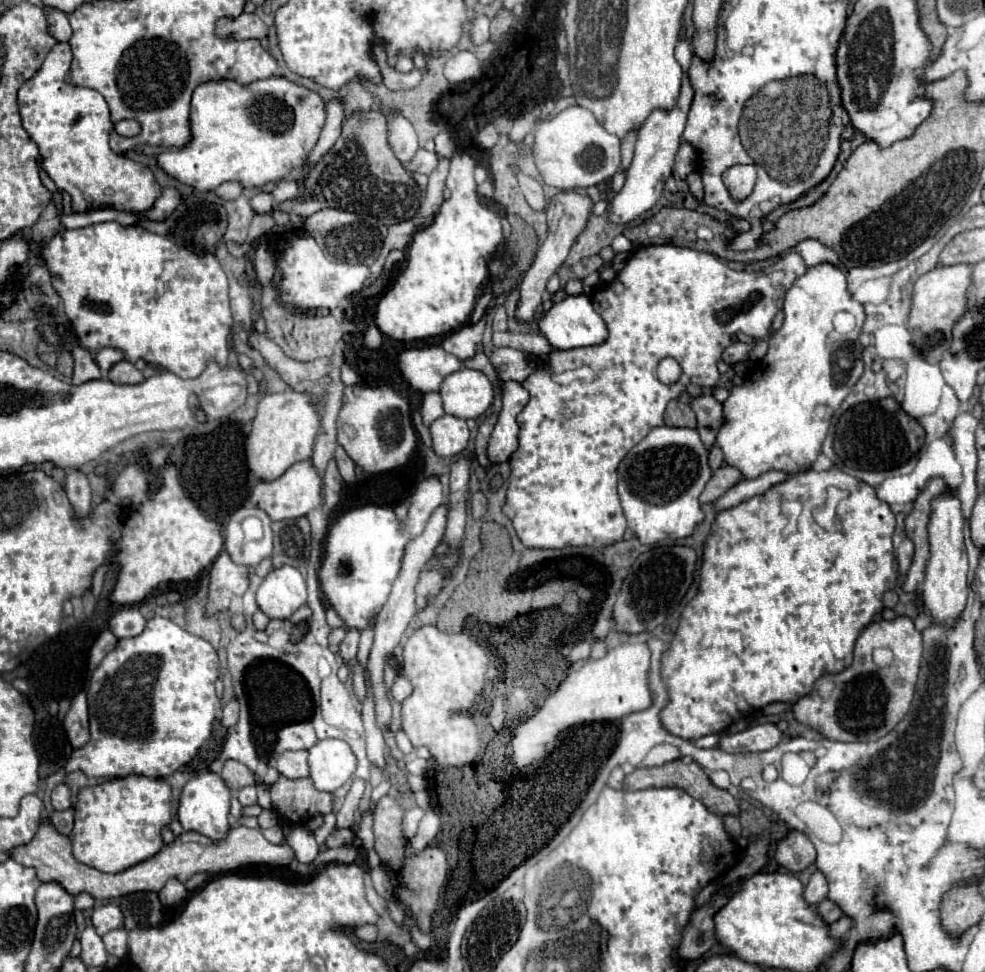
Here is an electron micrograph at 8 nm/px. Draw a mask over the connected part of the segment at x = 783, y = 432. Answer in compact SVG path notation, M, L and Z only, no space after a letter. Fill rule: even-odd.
M821 263L799 277L785 295L783 313L785 321L781 329L769 337L769 349L761 359L761 366L743 384L729 387L729 397L723 401L723 427L717 431L715 445L723 451L727 465L743 471L743 479L755 479L771 469L797 473L811 467L821 453L821 443L831 427L833 413L863 375L863 347L857 337L865 321L865 311L861 303L851 299L845 275L837 267ZM839 311L847 311L857 319L855 329L845 335L833 327L833 317Z

